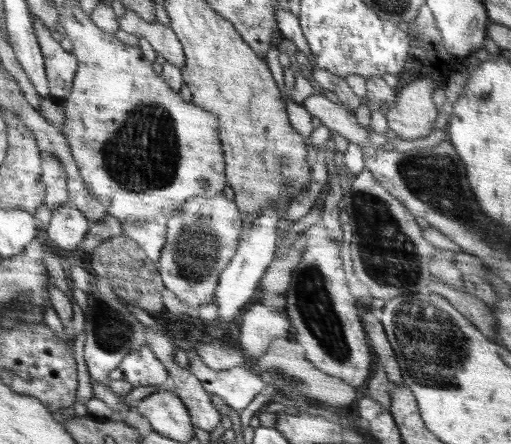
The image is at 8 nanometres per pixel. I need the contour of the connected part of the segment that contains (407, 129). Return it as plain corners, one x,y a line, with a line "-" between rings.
441,75
422,77
397,89
395,104
384,114
398,138
412,140
432,133
438,113
432,93
440,82
444,82

